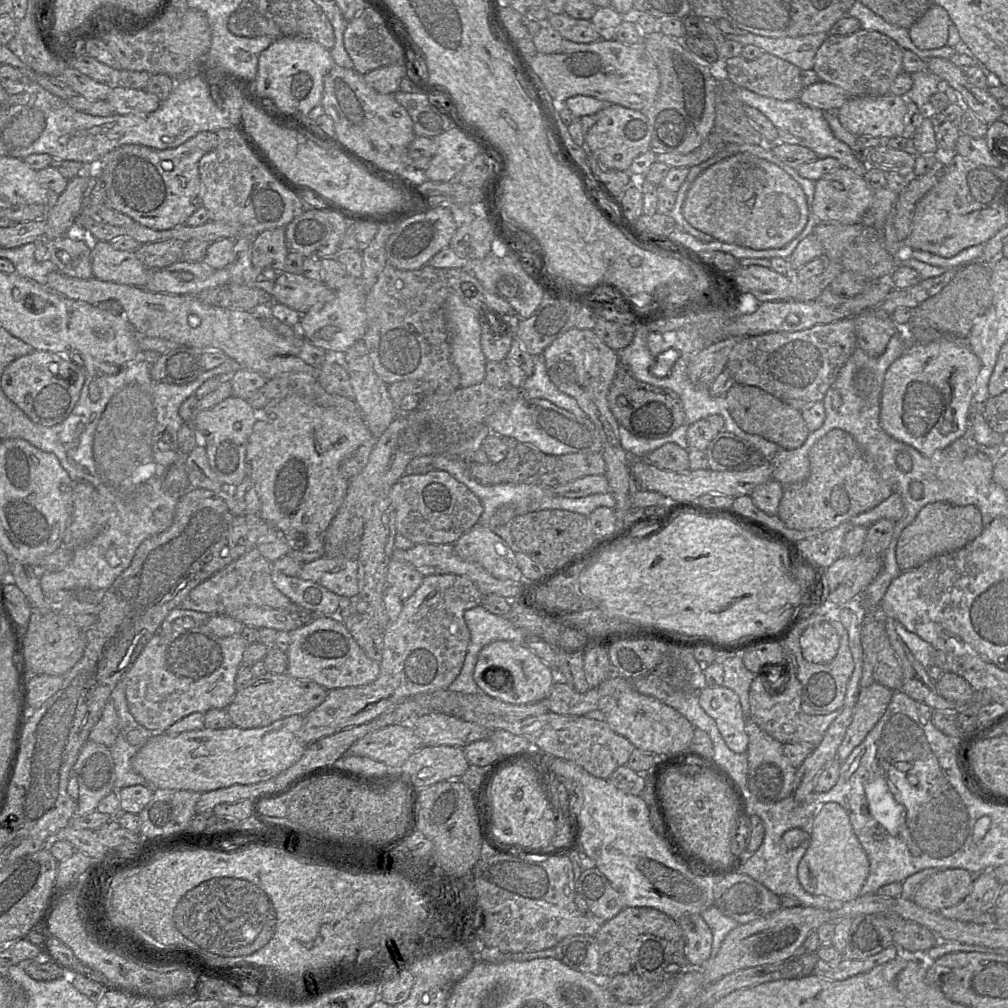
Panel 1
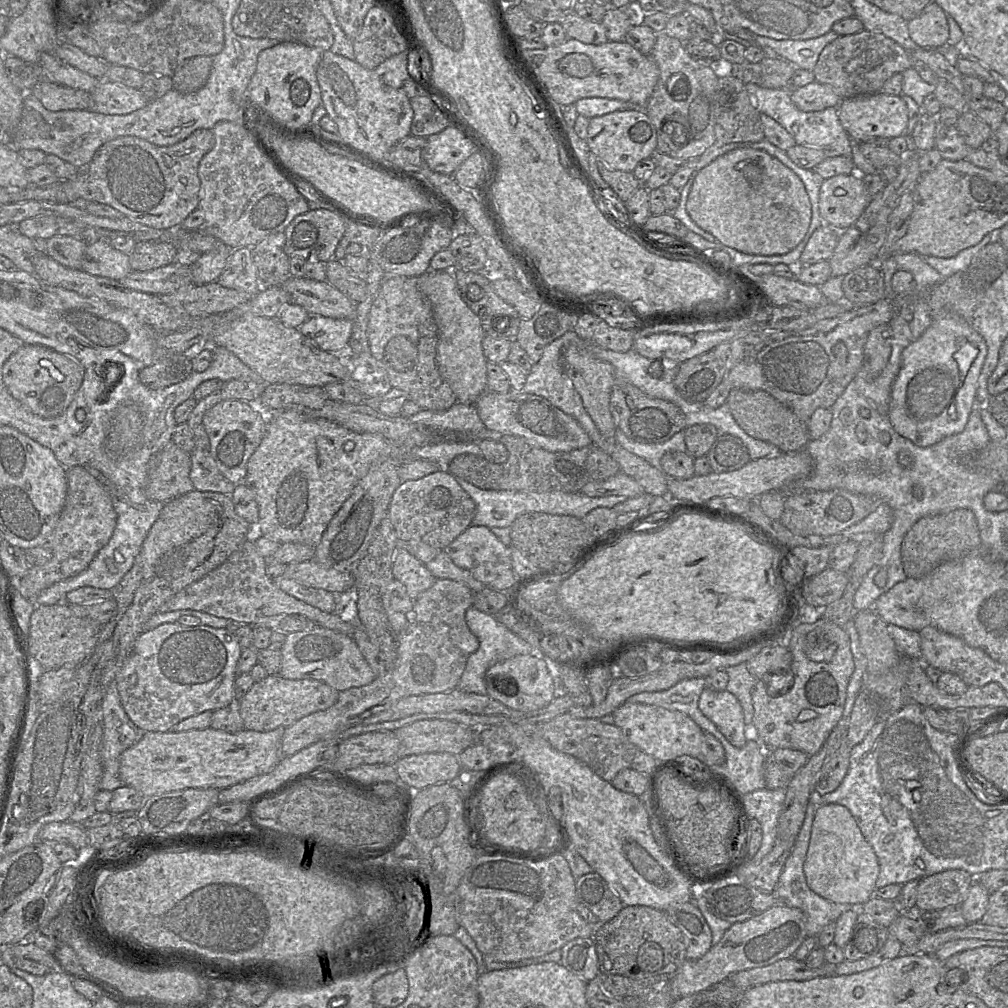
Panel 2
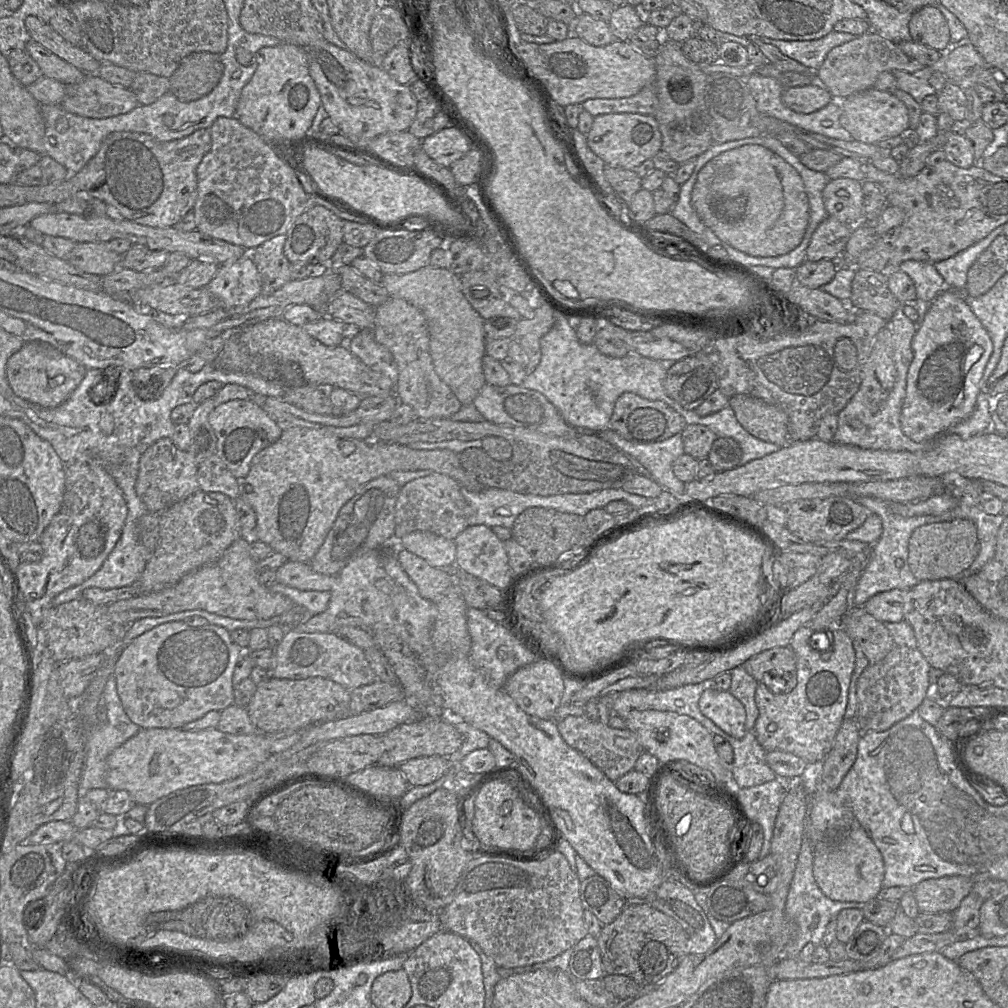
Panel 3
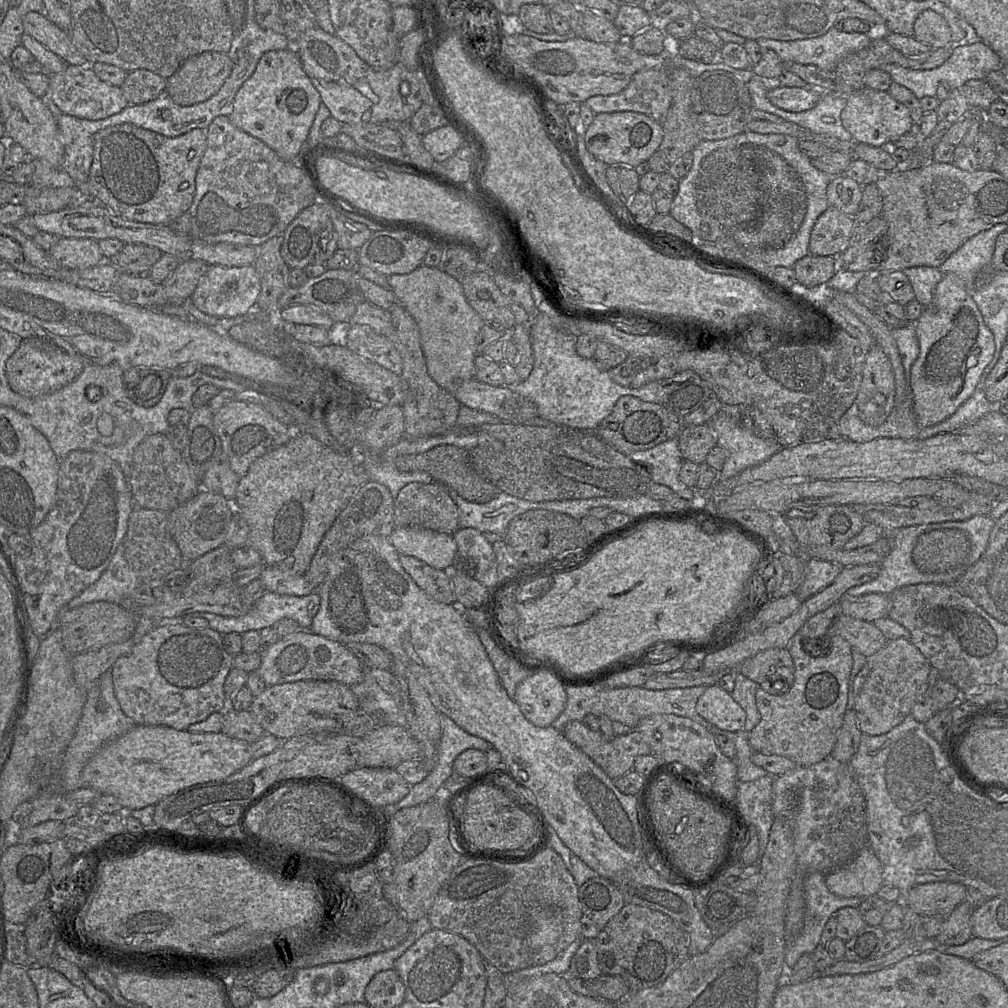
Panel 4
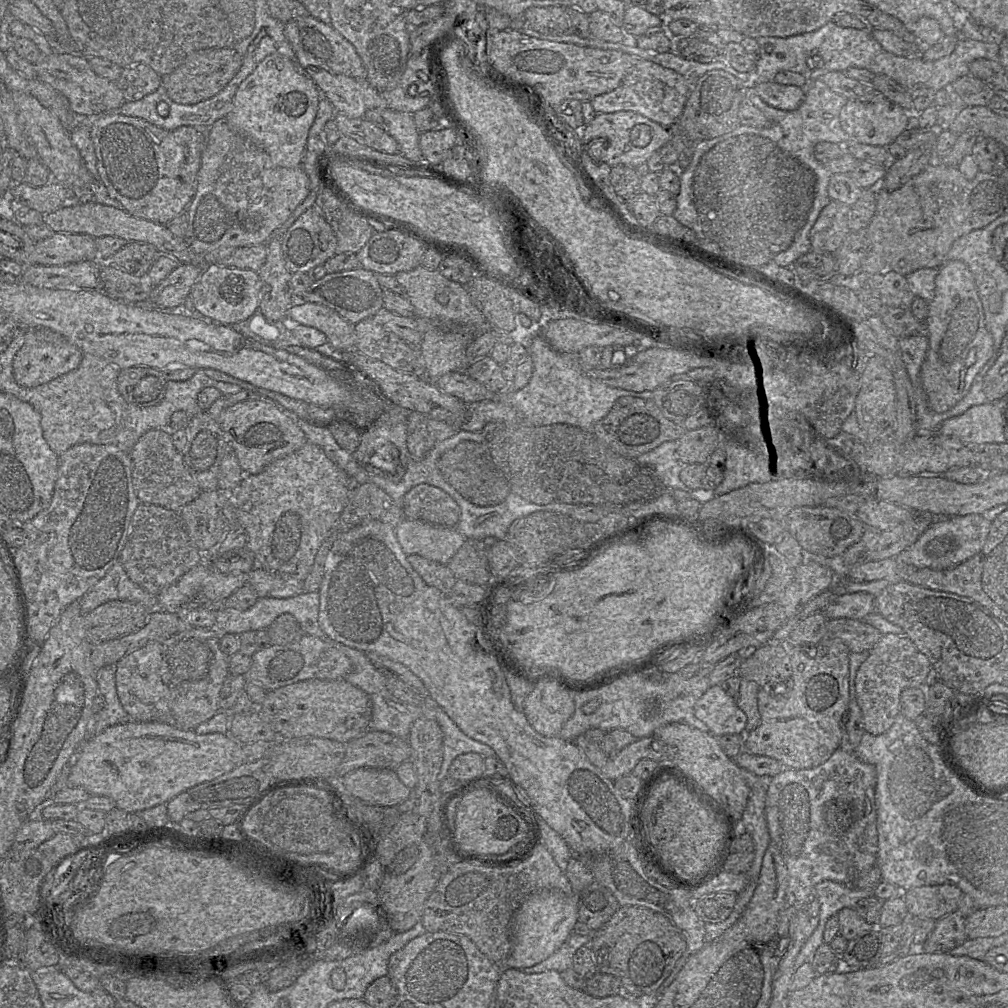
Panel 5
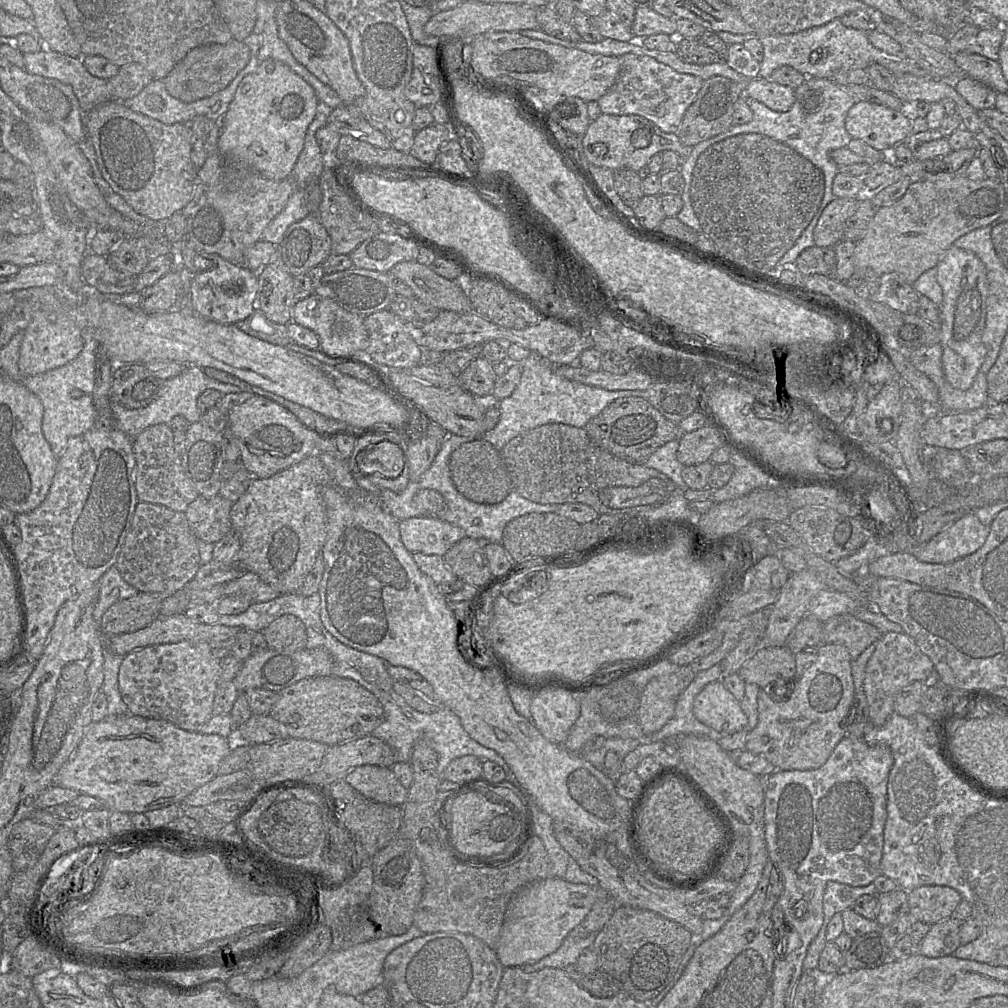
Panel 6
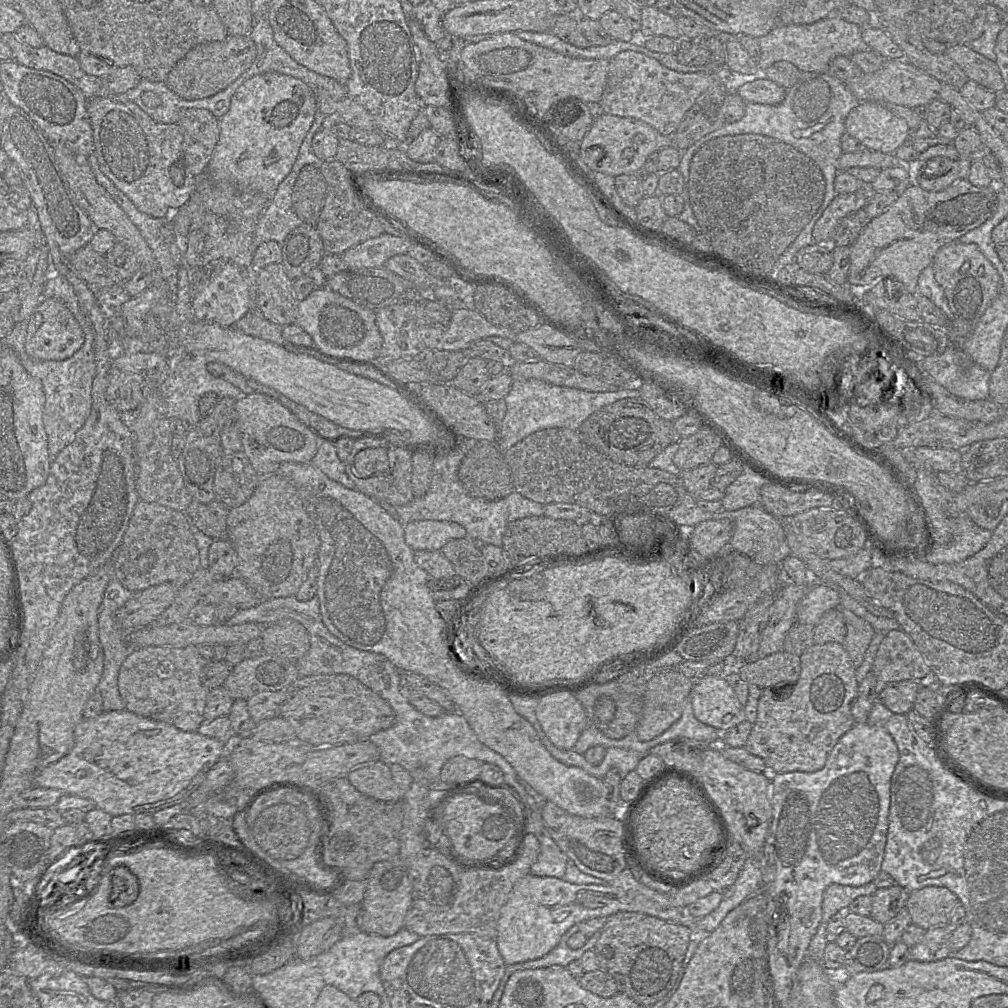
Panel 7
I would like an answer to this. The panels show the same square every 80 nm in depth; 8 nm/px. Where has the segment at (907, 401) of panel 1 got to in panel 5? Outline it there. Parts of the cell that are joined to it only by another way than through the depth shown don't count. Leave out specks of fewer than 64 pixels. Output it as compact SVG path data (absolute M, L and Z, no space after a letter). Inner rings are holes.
M959 260L946 261L935 279L935 296L929 302L924 333L929 344L921 365L920 379L929 408L943 413L956 405L969 391L974 378L993 355L993 337L986 328L984 311L974 277Z

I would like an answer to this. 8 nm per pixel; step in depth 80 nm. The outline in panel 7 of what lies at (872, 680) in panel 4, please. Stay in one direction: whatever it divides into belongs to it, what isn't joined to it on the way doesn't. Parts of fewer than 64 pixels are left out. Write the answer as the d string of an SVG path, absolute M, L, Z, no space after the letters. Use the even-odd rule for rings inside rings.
M900 629L884 633L870 672L876 678L879 695L890 683L919 681L930 672L930 667L912 639Z

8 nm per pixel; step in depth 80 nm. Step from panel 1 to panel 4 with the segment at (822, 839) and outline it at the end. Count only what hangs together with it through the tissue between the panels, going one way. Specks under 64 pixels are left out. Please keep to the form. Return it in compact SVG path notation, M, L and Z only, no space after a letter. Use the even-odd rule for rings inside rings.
M867 846L846 865L825 874L825 883L837 896L867 898L883 885L882 865Z

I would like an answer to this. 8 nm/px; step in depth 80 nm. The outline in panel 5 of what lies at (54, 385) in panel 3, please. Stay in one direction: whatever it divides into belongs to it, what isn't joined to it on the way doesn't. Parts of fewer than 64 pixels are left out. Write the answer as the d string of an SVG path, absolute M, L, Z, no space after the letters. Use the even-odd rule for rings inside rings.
M45 327L24 331L24 342L13 359L13 377L19 386L33 388L76 369L83 353L61 334Z

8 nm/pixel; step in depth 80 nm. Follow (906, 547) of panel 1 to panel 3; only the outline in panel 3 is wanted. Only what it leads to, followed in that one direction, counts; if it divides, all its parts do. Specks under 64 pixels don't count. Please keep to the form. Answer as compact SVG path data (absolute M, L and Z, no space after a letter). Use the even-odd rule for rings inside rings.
M955 519L918 527L908 543L908 564L919 582L954 578L973 562L979 550L975 524L968 519Z

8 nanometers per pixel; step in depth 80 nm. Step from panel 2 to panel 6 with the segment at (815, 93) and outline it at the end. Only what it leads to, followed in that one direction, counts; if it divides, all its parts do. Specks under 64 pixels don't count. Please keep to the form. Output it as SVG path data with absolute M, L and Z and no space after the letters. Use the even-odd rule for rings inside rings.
M760 76L745 81L744 96L765 104L777 112L787 112L795 101L793 88Z

